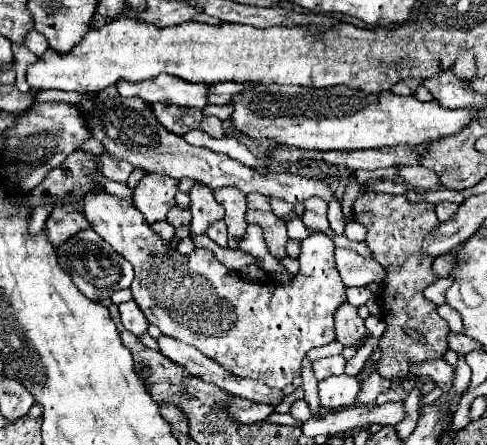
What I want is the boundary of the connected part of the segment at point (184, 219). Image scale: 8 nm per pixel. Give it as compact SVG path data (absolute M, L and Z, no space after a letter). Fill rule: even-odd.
M174 207L170 213L168 213L168 223L174 225L174 229L178 227L188 227L190 225L190 211L188 209L180 209L180 207Z

